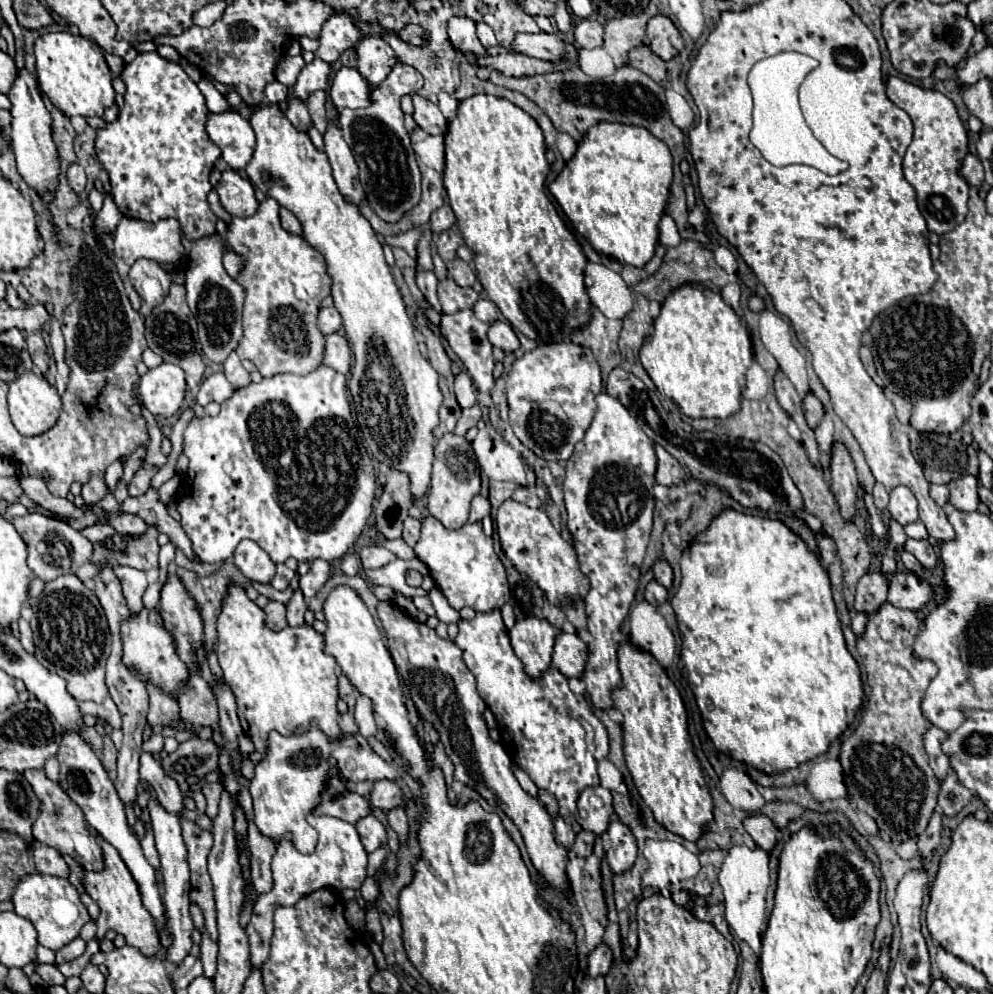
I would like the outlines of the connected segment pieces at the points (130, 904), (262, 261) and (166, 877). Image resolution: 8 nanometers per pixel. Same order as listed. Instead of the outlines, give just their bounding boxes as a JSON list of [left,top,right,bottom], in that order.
[[84,832,158,956],[224,198,332,378],[148,794,194,966]]

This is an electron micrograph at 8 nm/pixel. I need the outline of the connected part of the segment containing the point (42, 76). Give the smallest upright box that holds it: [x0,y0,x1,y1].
[34,32,114,116]

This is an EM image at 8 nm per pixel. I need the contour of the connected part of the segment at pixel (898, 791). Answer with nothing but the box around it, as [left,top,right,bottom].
[838,602,940,842]

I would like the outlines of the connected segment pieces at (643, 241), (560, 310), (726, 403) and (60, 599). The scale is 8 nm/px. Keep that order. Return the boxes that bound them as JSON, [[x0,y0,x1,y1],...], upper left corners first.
[[550,122,672,268],[444,94,592,342],[640,286,752,418],[30,574,112,704]]

